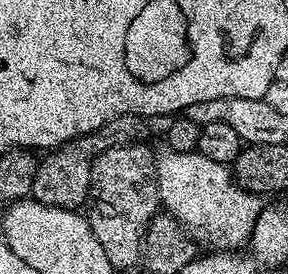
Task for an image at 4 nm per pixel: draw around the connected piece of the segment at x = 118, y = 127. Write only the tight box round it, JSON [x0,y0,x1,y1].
[30,115,145,210]

